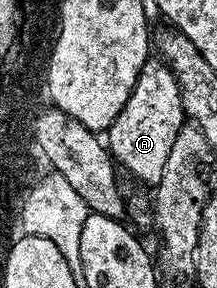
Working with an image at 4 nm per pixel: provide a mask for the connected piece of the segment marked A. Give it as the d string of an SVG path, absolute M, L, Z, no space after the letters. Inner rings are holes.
M161 58L147 59L124 110L120 110L116 122L108 129L110 155L136 179L157 186L164 174L164 165L168 163L172 142L176 142L176 134L180 134L183 123L181 88L172 69Z

